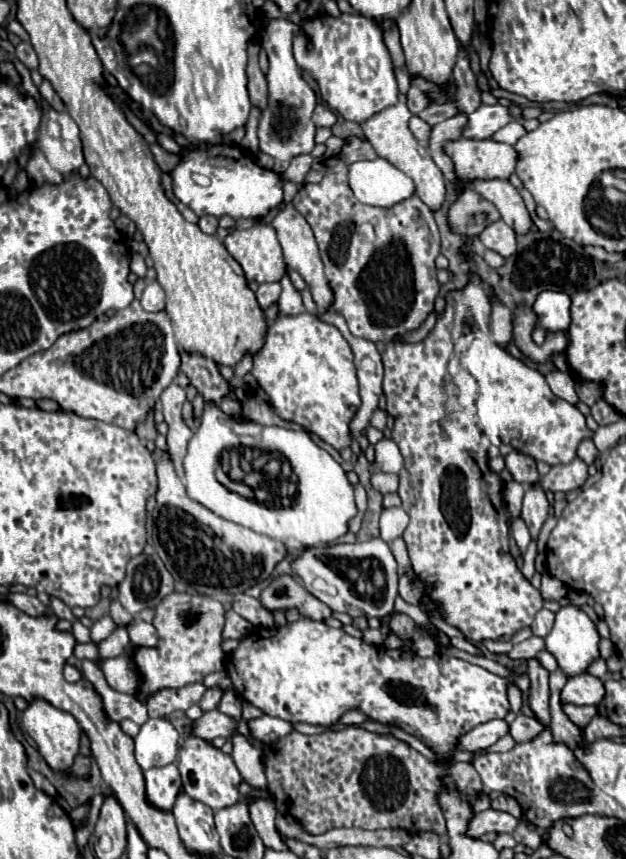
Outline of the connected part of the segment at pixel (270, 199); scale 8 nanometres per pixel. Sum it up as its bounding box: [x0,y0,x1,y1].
[172,143,282,219]

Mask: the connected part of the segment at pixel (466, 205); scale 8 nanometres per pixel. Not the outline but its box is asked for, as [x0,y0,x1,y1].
[448,191,498,237]

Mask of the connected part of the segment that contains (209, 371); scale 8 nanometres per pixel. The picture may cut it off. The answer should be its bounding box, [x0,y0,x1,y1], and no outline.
[182,355,230,405]

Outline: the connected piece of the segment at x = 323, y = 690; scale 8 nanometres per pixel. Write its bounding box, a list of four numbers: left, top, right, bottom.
[228,619,510,765]

